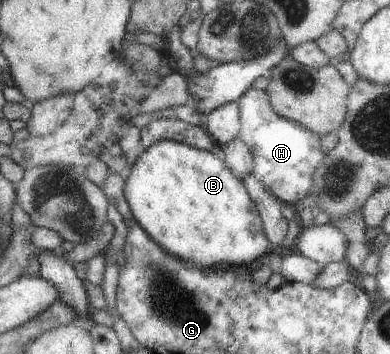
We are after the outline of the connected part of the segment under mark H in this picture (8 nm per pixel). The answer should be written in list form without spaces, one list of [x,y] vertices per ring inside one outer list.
[[[247,88],[238,103],[240,128],[236,135],[253,154],[251,175],[281,202],[294,204],[312,187],[312,173],[323,153],[319,136],[297,122],[279,117],[268,102],[265,90]]]

